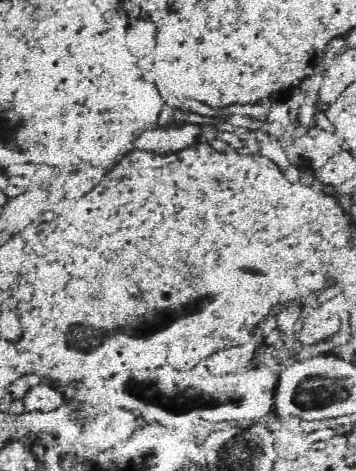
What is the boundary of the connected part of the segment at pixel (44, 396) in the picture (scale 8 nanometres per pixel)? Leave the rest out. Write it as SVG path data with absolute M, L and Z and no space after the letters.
M37 385L23 397L27 411L53 411L61 405L61 401L63 395L49 385Z

